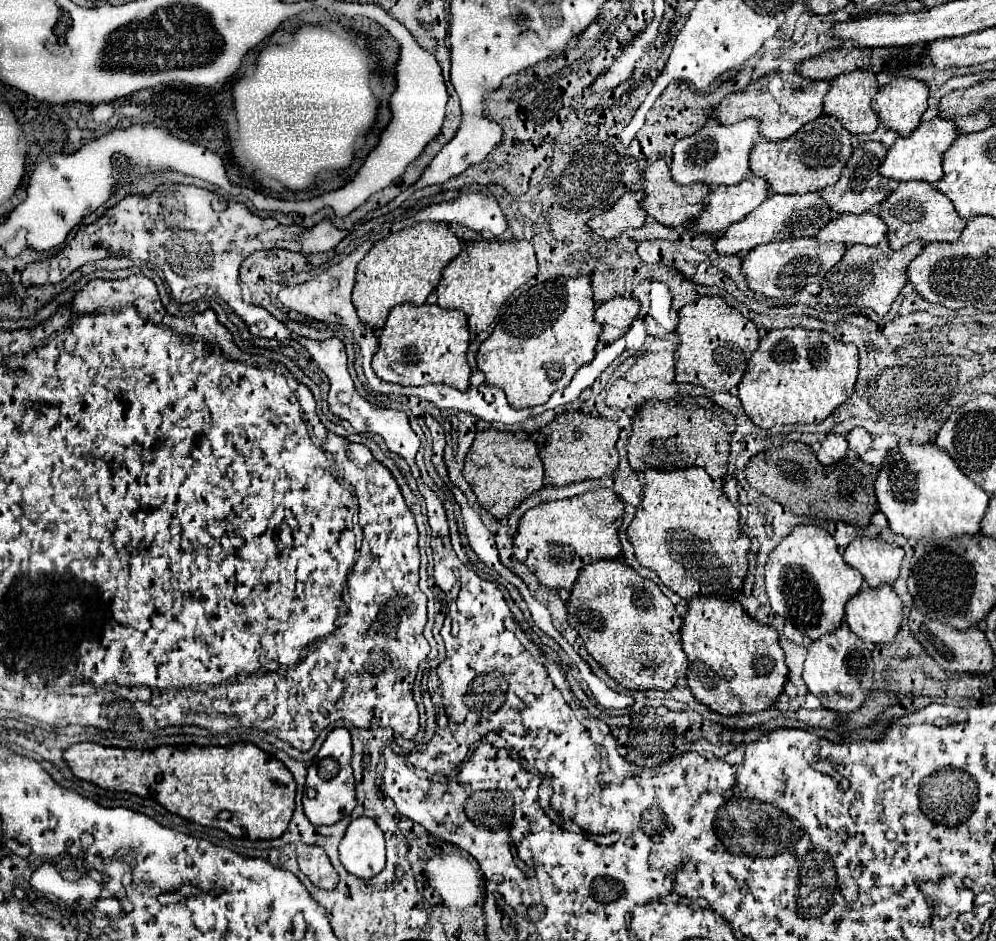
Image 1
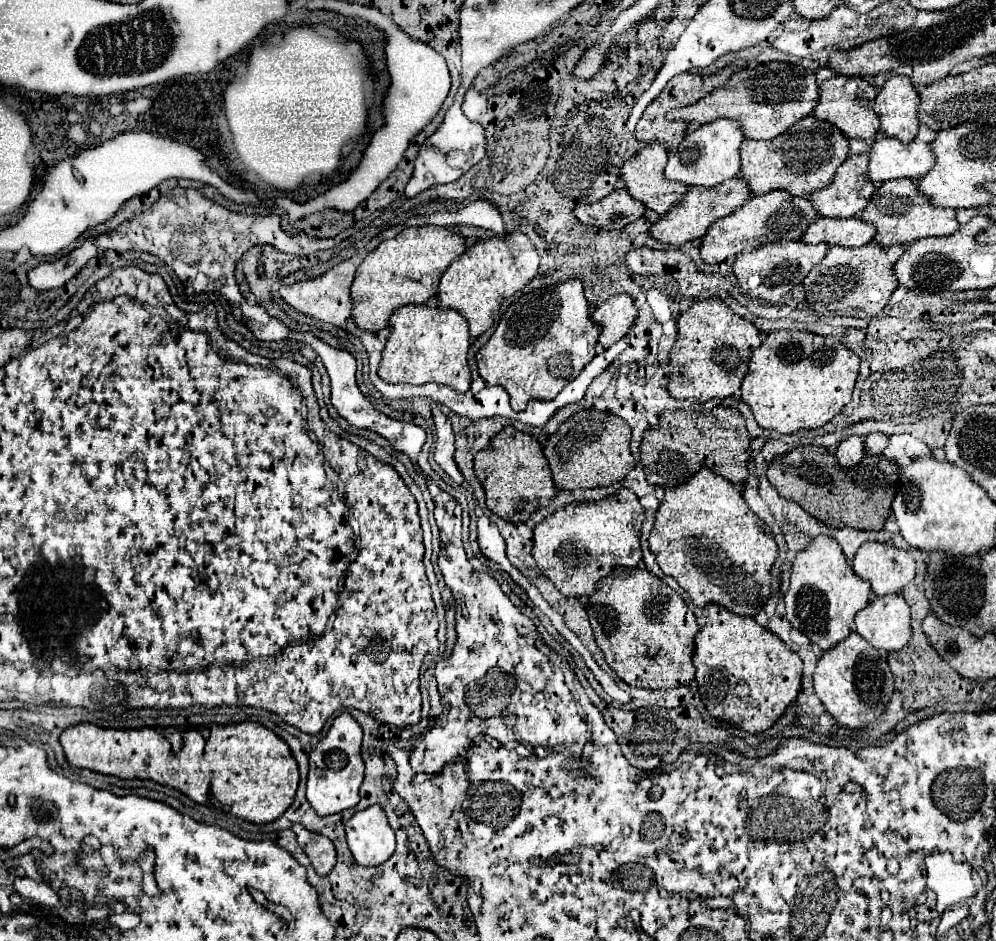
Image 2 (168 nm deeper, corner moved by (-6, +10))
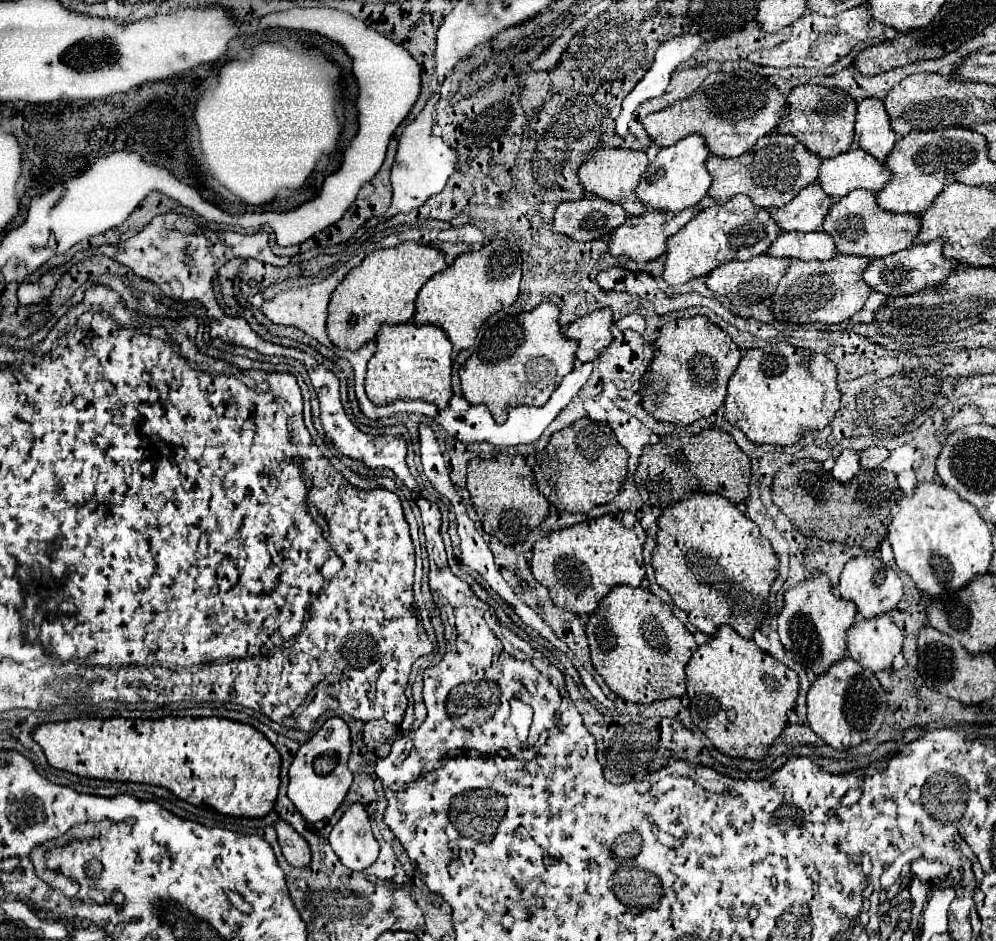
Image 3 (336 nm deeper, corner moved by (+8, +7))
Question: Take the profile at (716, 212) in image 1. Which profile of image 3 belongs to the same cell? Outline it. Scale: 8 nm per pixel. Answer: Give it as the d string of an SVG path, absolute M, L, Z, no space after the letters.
M692 207L690 211L680 211L680 213L664 213L664 211L644 211L638 217L628 217L624 225L620 225L616 231L610 233L608 239L608 253L612 257L628 257L632 261L652 261L660 255L664 255L666 251L666 239L670 235L674 235L680 227L684 227L696 213L700 211L700 207Z

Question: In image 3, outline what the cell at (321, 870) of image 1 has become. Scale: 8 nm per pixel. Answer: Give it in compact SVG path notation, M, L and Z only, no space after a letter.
M278 821L274 827L276 827L278 843L282 847L282 855L286 857L286 861L294 867L306 867L312 859L306 839L298 835L294 827L290 827L286 821Z

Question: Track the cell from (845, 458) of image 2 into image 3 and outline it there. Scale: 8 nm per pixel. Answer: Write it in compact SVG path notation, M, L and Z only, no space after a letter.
M842 451L842 455L836 459L836 465L832 469L832 475L840 483L848 483L858 471L860 471L858 453L856 451Z

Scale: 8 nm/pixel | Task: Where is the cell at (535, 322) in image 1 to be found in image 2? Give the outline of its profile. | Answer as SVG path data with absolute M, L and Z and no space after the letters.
M566 280L516 298L502 314L496 332L478 350L476 362L486 384L500 384L510 394L514 410L524 410L528 400L554 400L596 356L600 326L588 312L582 280Z

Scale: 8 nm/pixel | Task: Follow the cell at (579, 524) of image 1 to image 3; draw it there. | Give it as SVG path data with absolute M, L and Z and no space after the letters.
M622 511L552 531L534 545L530 561L534 579L548 591L556 607L574 615L592 615L604 595L616 585L638 587L646 579L642 549L646 531L634 513Z

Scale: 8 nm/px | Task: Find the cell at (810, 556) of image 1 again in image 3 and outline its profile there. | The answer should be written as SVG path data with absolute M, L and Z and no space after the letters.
M818 573L802 585L786 591L784 609L778 619L780 641L786 655L808 667L816 677L824 675L834 663L846 655L846 631L856 623L856 607L830 591L828 577Z

